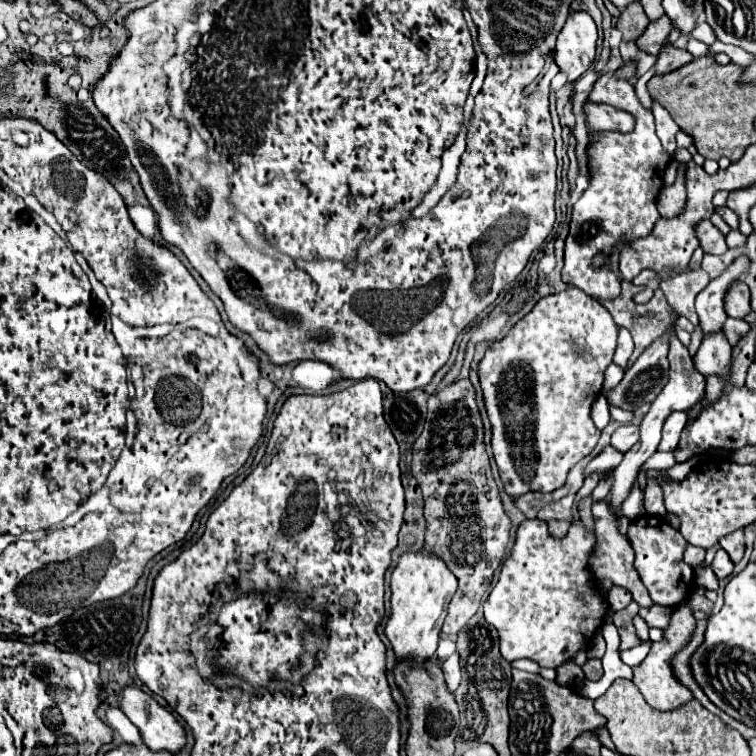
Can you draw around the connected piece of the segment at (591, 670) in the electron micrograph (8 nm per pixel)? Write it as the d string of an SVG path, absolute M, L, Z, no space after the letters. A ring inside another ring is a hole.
M589 659L585 665L583 665L583 673L589 681L599 681L601 675L603 675L603 667L601 667L601 661L599 659Z

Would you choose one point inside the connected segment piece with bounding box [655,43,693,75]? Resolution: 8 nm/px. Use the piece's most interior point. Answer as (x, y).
(669, 59)

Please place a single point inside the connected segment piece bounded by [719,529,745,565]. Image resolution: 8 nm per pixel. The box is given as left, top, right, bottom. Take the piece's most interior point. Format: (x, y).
(733, 544)

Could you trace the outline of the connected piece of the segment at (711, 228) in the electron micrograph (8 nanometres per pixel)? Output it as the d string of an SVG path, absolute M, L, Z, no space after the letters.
M703 219L695 225L695 235L697 235L697 241L699 241L703 253L723 255L727 251L727 243L725 243L723 233L709 219Z

